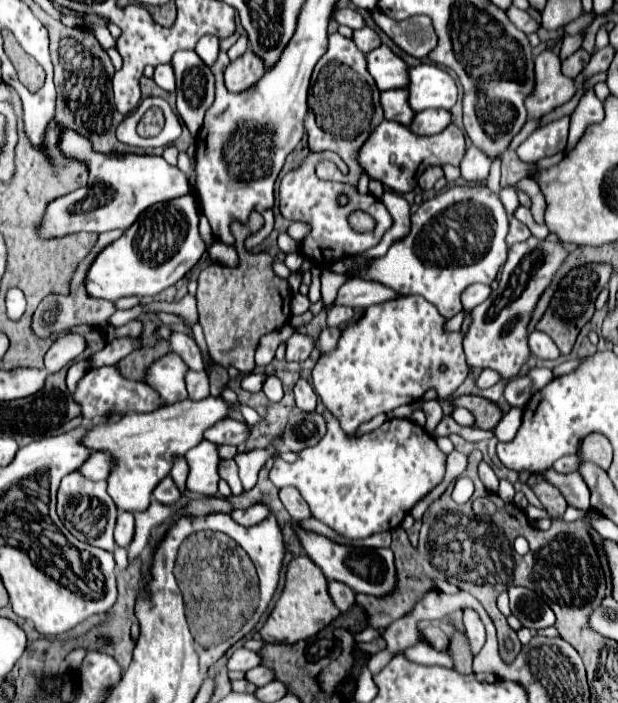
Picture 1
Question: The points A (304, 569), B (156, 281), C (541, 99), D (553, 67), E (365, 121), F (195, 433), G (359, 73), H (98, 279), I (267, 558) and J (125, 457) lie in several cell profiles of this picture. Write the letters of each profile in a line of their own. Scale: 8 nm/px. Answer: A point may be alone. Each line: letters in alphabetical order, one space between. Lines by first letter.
A
B H
C D
E G
F J
I

